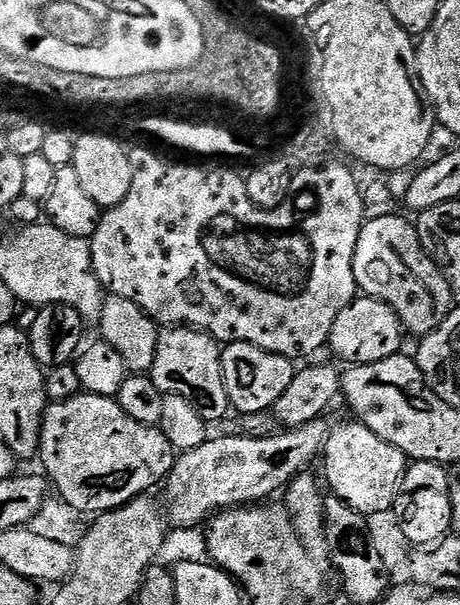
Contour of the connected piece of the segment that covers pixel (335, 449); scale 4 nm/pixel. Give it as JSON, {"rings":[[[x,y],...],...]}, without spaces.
{"rings":[[[335,424],[326,436],[324,461],[326,457],[326,481],[329,492],[340,498],[348,507],[367,515],[374,512],[393,510],[398,497],[398,485],[406,473],[408,458],[396,447],[392,447],[380,435],[376,435],[367,425]]]}

